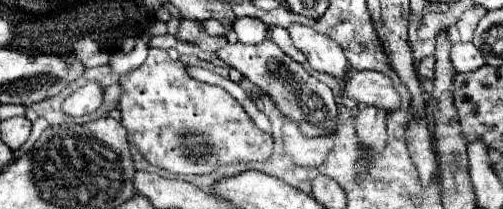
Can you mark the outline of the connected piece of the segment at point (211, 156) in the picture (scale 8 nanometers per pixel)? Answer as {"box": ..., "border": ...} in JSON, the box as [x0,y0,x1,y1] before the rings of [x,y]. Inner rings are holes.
{"box":[120,49,272,175],"border":[[[150,49],[148,59],[140,67],[120,77],[120,85],[120,123],[128,133],[128,141],[134,143],[144,159],[154,167],[166,169],[176,175],[206,175],[218,171],[224,165],[262,163],[268,161],[272,155],[272,137],[256,127],[250,115],[230,93],[216,85],[208,85],[188,77],[186,67],[180,61],[172,61],[162,49]]]}

